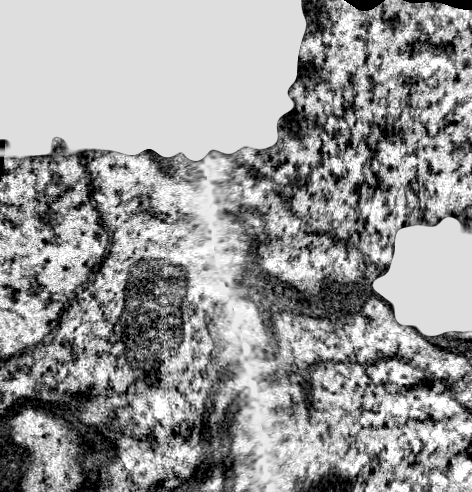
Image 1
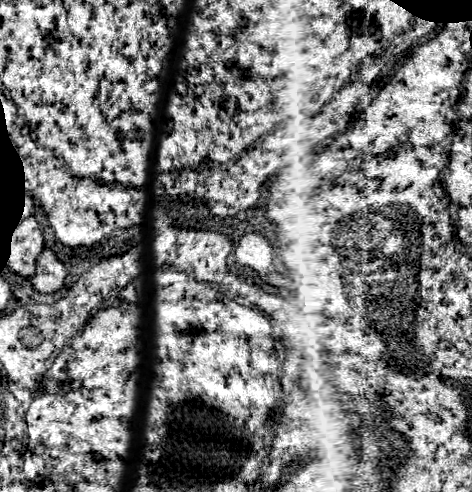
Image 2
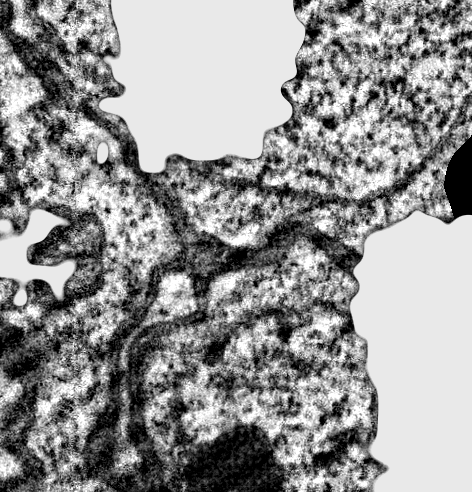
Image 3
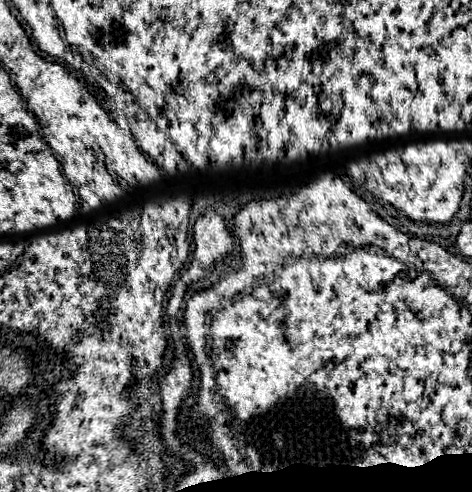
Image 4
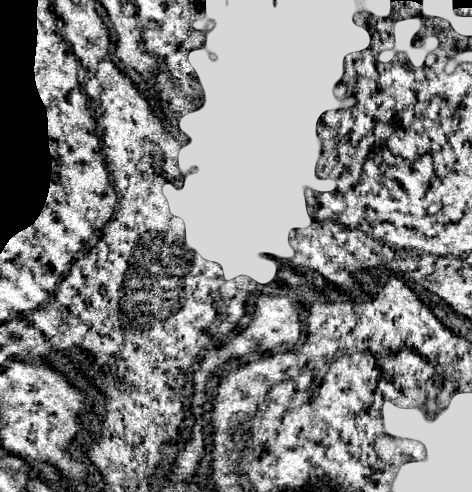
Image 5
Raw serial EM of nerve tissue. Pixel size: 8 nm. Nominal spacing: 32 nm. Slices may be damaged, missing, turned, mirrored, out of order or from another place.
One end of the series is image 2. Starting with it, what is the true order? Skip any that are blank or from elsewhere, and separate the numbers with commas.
2, 4, 1, 5, 3

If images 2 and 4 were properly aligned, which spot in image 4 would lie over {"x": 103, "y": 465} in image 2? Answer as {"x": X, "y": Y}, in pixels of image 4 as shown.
{"x": 451, "y": 441}

